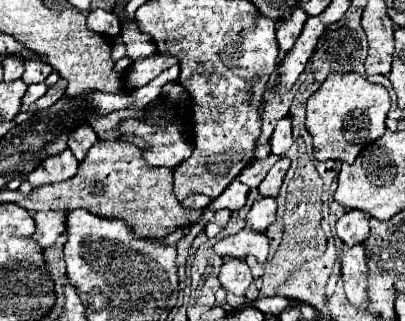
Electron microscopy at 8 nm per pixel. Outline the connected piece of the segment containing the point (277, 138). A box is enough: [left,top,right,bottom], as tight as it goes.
[270,118,292,156]

